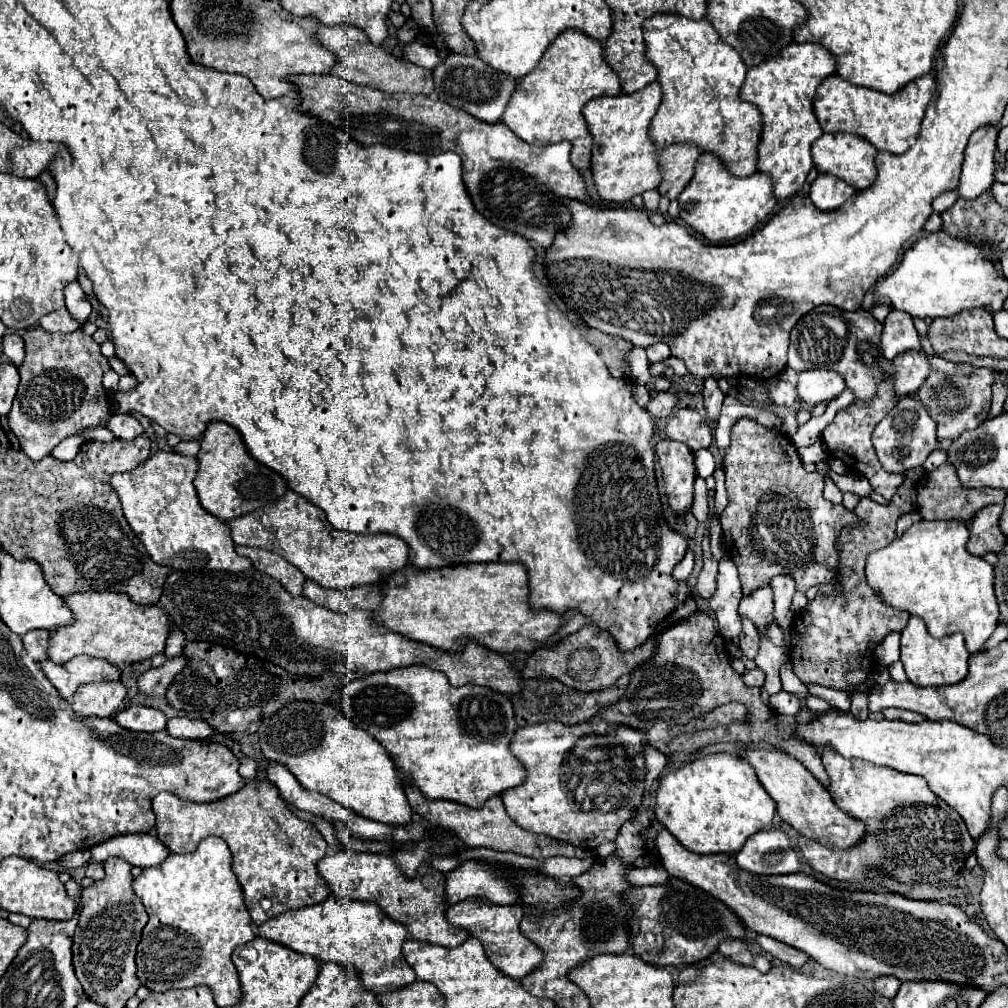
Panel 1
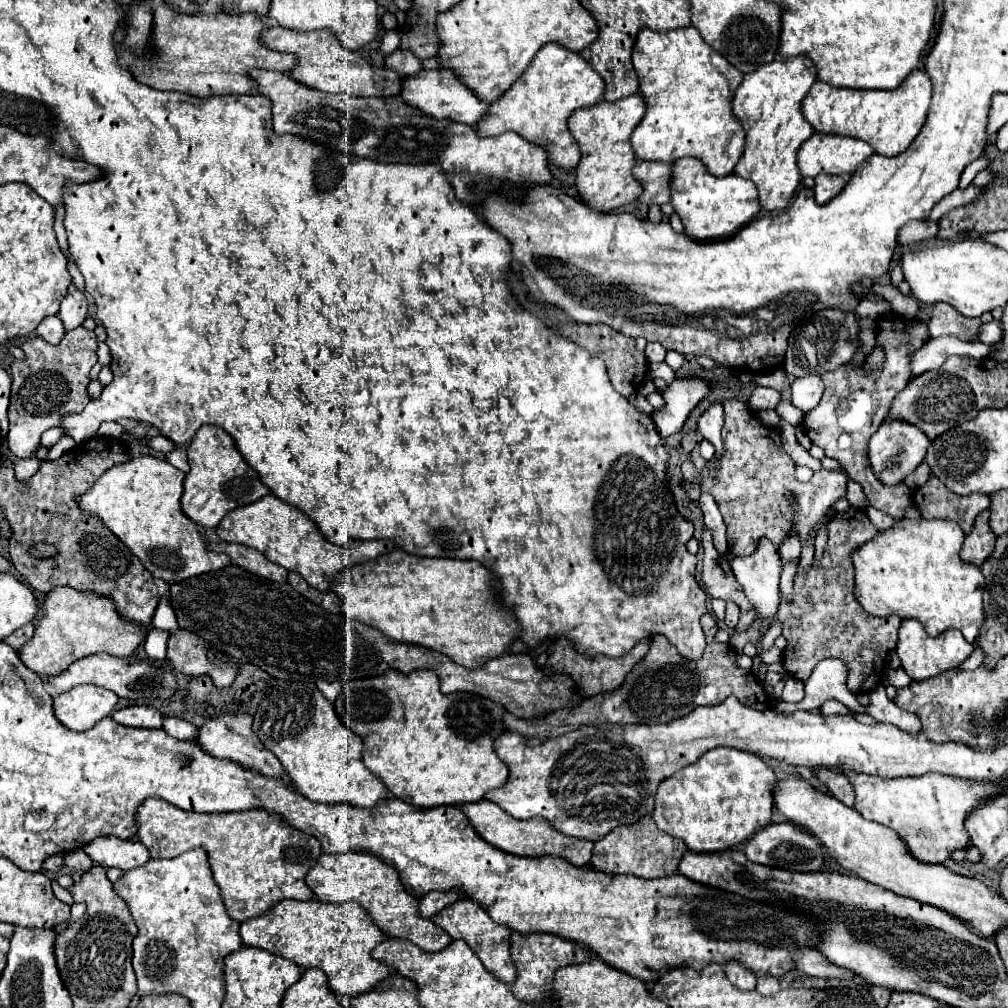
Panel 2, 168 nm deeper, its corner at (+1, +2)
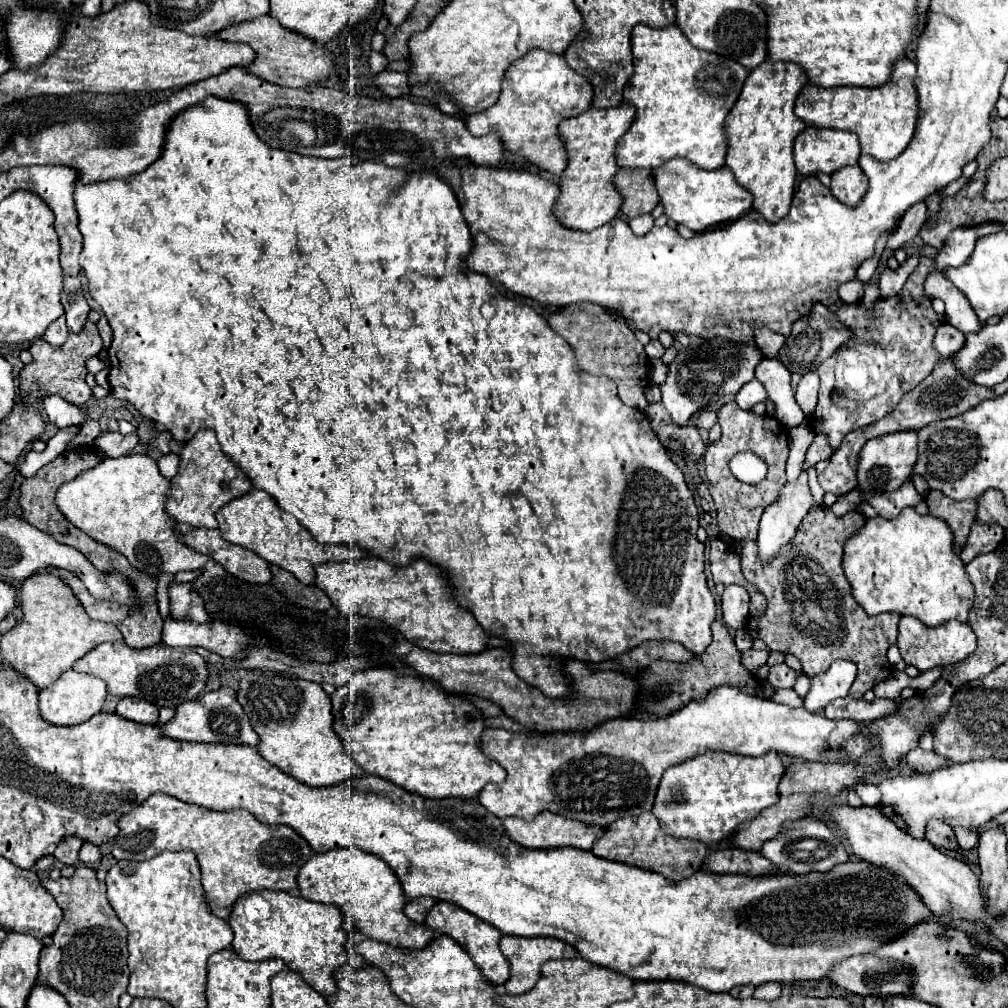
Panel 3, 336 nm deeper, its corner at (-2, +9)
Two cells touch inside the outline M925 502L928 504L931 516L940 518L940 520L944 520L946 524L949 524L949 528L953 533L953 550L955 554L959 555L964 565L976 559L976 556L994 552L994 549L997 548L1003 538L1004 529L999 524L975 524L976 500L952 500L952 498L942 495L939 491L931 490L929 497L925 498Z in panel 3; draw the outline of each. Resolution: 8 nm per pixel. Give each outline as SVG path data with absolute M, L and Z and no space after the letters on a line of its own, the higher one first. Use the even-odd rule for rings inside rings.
M931 490L929 497L925 498L929 514L944 520L949 524L953 533L953 550L959 555L961 548L967 542L969 532L975 523L977 504L976 500L957 501L942 495L941 492Z
M975 524L971 527L968 539L964 548L961 548L959 557L963 564L976 559L976 556L994 552L1002 540L1004 529L999 524Z

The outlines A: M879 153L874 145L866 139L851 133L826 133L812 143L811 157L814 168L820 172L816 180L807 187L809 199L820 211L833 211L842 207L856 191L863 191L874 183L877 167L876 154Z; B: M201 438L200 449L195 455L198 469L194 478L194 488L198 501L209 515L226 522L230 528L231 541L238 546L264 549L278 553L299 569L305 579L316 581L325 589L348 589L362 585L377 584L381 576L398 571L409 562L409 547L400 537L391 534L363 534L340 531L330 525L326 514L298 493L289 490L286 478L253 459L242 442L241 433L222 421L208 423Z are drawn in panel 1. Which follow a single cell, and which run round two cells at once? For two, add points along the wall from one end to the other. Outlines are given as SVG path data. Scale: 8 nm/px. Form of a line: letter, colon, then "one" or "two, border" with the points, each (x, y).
A: two, border (820, 174), (834, 174), (856, 190)
B: two, border (289, 491), (250, 512), (231, 518), (226, 523)

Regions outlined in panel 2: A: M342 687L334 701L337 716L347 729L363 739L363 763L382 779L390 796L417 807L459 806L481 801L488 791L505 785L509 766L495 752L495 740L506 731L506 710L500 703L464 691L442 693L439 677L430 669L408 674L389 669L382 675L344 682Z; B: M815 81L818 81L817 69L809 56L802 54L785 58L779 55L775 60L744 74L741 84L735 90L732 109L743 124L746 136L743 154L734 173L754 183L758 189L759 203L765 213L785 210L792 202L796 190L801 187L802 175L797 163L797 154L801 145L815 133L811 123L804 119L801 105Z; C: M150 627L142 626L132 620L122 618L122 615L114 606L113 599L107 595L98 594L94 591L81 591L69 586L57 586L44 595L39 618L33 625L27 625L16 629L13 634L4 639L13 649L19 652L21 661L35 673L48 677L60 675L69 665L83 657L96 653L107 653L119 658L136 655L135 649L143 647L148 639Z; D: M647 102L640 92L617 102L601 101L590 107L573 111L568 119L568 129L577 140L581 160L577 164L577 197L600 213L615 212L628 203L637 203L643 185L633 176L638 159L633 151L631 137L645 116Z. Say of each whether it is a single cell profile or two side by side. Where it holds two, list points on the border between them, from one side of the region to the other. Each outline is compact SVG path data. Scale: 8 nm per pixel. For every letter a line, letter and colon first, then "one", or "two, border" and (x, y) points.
A: one
B: one
C: two, border (34, 626), (32, 637), (19, 651)
D: one

